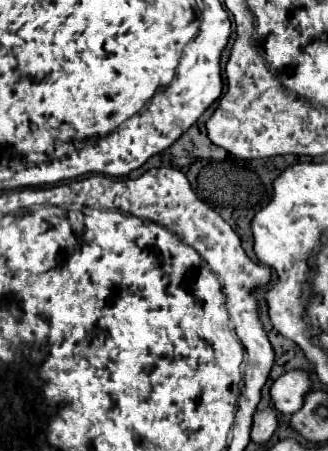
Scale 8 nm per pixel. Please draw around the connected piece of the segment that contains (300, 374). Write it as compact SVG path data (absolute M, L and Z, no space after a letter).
M293 370L279 376L271 386L271 406L285 416L291 416L303 406L303 398L309 390L309 376L303 370Z

